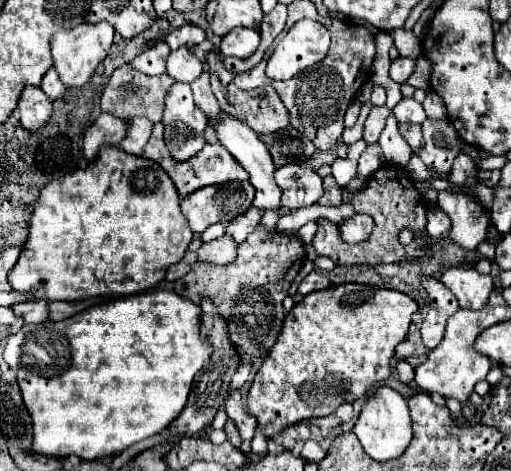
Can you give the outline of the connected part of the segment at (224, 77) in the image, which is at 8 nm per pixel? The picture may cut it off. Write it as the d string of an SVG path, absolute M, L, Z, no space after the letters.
M214 49L208 51L206 55L208 63L210 63L210 85L212 85L212 93L216 95L220 107L224 113L228 113L230 117L246 123L252 127L252 131L256 135L268 135L268 133L276 133L282 131L290 125L290 115L286 111L286 107L282 105L282 101L278 99L278 93L274 91L274 87L266 85L266 87L258 87L258 89L250 89L250 91L242 91L234 85L234 73L228 71L222 61L214 55Z

